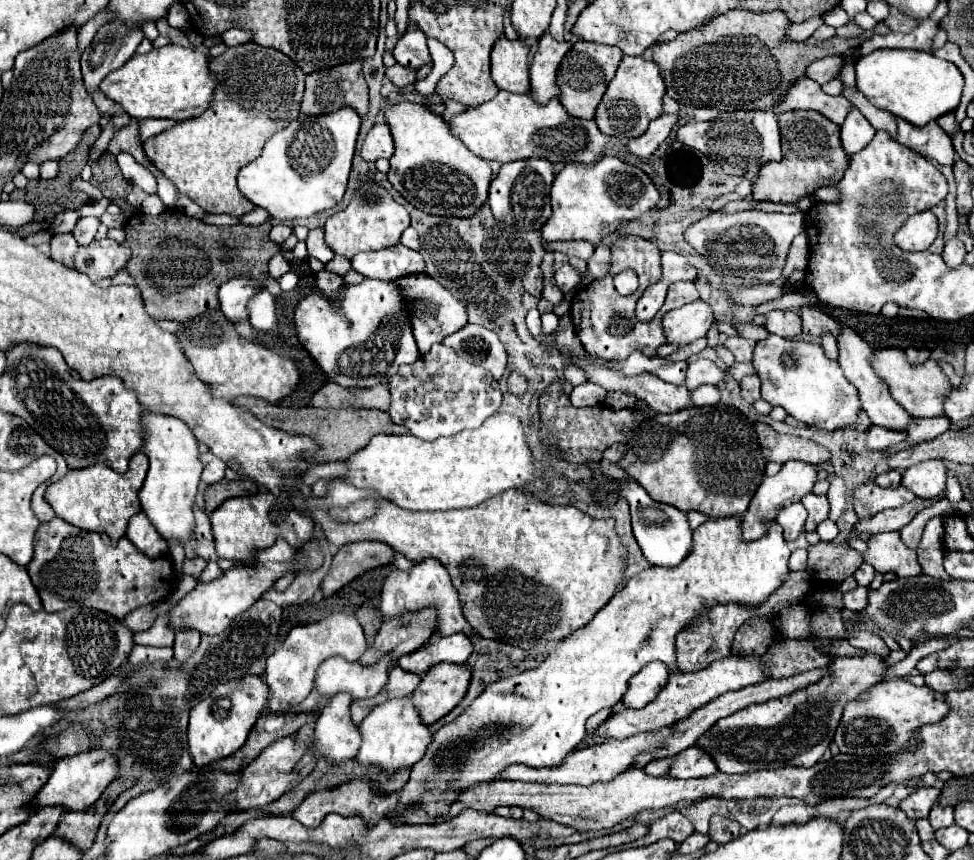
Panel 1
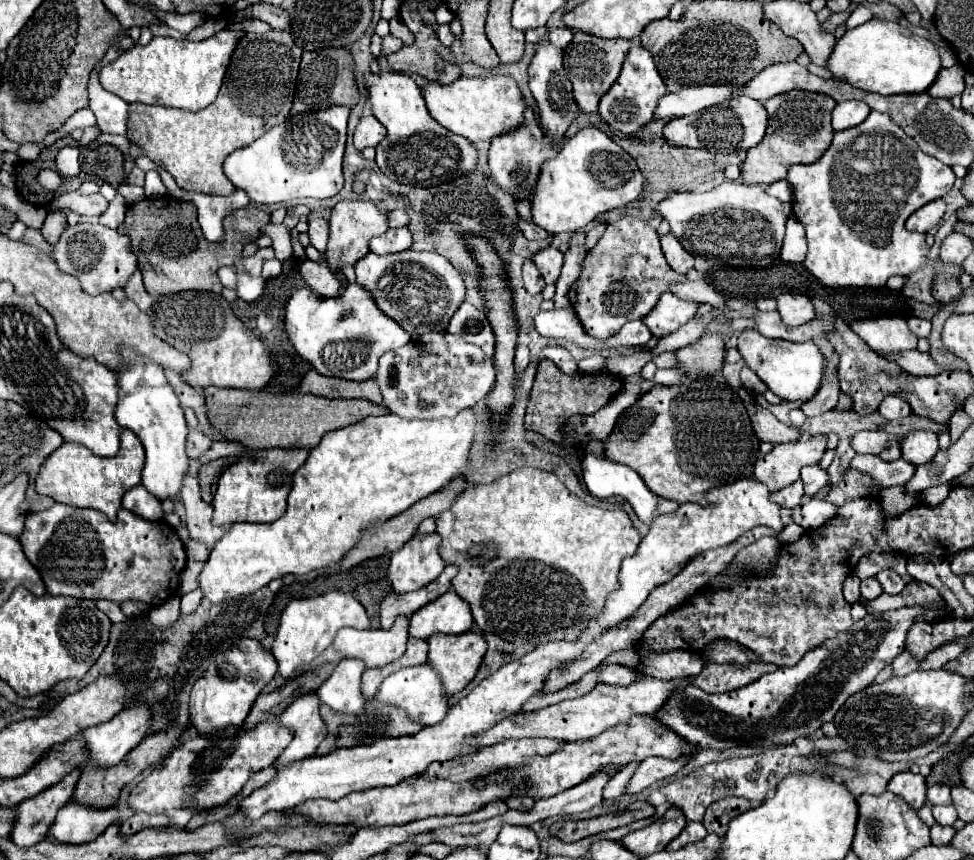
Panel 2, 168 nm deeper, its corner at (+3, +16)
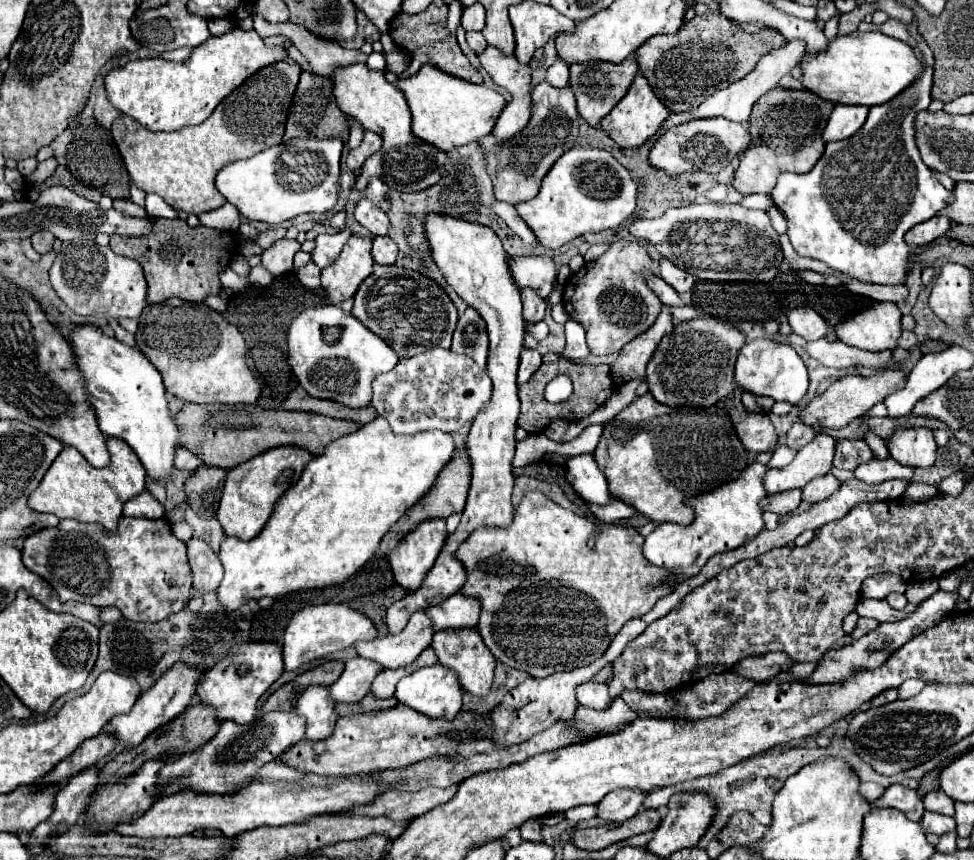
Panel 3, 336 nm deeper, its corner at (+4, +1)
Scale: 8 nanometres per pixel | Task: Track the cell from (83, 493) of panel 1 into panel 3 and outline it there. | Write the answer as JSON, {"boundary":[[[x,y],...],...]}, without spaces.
{"boundary":[[[117,437],[107,439],[111,463],[103,469],[91,467],[85,457],[73,447],[63,447],[61,455],[53,461],[53,467],[45,473],[45,479],[29,497],[29,507],[39,513],[53,513],[59,519],[75,519],[85,523],[99,523],[107,531],[117,531],[117,521],[121,517],[123,505],[145,491],[145,467],[141,465],[135,451]]]}

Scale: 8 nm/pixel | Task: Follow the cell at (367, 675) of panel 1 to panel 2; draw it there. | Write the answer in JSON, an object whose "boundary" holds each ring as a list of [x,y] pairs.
{"boundary":[[[398,616],[390,630],[354,630],[342,628],[332,646],[342,658],[358,658],[366,668],[382,668],[406,650],[408,618]]]}

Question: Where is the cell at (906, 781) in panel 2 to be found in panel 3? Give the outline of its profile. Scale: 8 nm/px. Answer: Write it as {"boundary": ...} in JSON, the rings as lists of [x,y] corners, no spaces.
{"boundary":[[[889,785],[885,793],[875,801],[875,807],[893,807],[903,811],[911,821],[919,821],[923,817],[923,801],[917,791],[903,785]]]}

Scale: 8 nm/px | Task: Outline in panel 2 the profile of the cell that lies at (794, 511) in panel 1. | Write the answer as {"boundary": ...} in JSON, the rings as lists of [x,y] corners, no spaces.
{"boundary":[[[796,480],[794,484],[770,494],[770,500],[774,500],[778,506],[782,508],[796,508],[802,504],[802,498],[804,498],[804,490],[802,490],[802,480]]]}

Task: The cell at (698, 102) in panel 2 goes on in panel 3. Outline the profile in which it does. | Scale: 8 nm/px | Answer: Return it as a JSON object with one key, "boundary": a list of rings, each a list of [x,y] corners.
{"boundary":[[[799,39],[787,41],[781,49],[773,49],[769,55],[761,57],[761,61],[757,63],[755,71],[751,71],[749,75],[745,75],[741,81],[729,85],[727,89],[717,91],[717,93],[711,95],[707,101],[703,101],[697,109],[693,109],[695,115],[697,115],[699,119],[707,119],[707,117],[725,117],[725,119],[729,119],[729,121],[747,123],[753,103],[755,103],[761,95],[765,95],[767,91],[771,91],[773,87],[777,87],[777,85],[779,85],[779,79],[781,79],[783,75],[787,75],[795,65],[799,65],[801,59],[803,59],[803,55],[805,55],[805,43],[801,43]]]}

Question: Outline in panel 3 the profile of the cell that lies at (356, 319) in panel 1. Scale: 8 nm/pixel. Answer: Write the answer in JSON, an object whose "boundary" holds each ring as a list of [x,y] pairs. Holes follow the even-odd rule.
{"boundary":[[[335,305],[311,307],[311,309],[305,309],[303,313],[299,313],[293,319],[291,327],[289,327],[287,343],[289,343],[289,365],[291,365],[293,373],[295,373],[295,377],[299,379],[299,385],[311,397],[331,399],[331,401],[337,401],[337,403],[341,403],[345,407],[351,407],[351,409],[369,407],[371,405],[371,383],[373,383],[373,379],[379,373],[391,371],[397,365],[397,361],[399,361],[399,357],[393,353],[393,349],[383,339],[379,339],[367,327],[361,327],[361,323],[353,315],[345,315],[341,311],[341,307],[335,307]],[[329,327],[337,327],[339,329],[339,339],[335,343],[327,343],[323,339],[323,333]]]}

